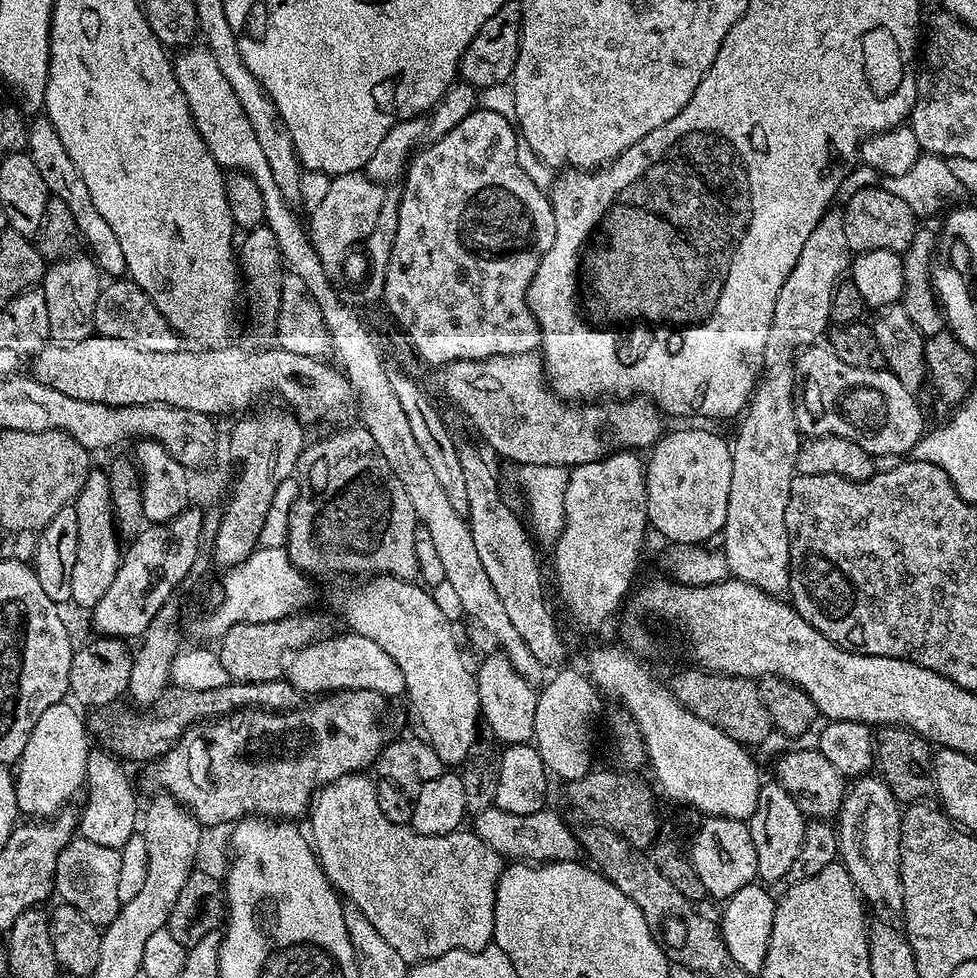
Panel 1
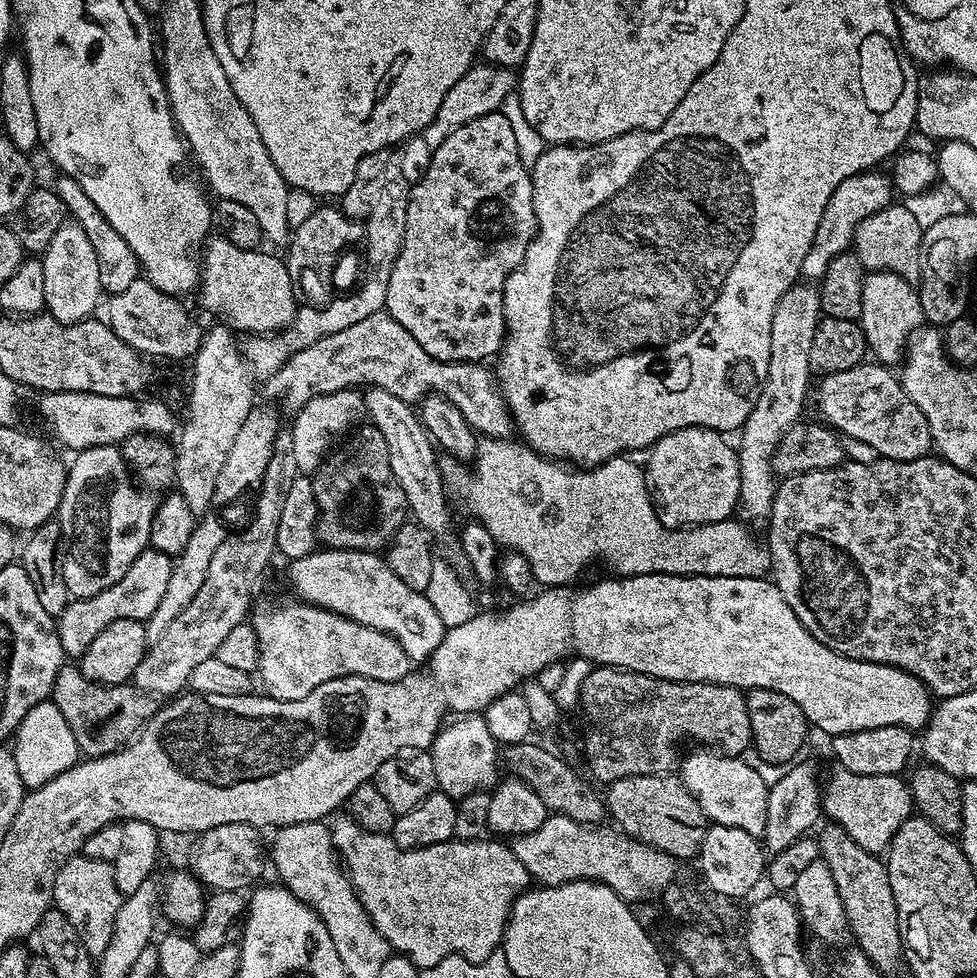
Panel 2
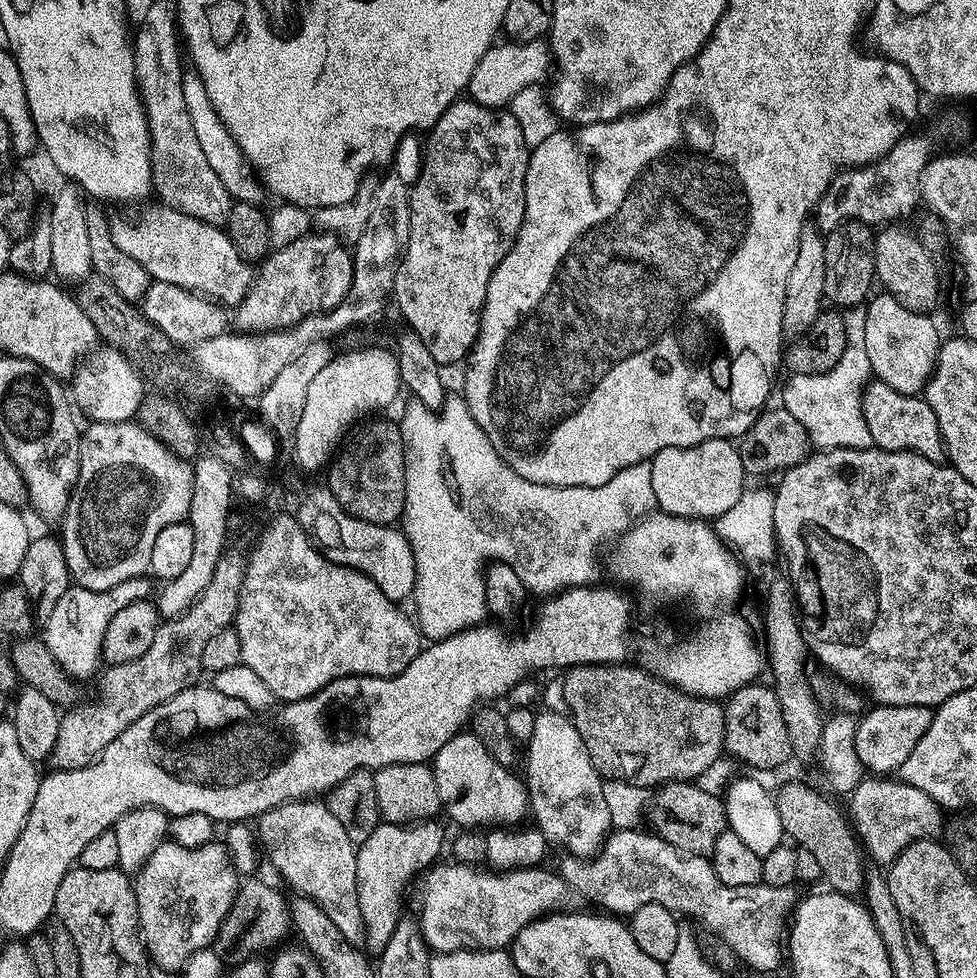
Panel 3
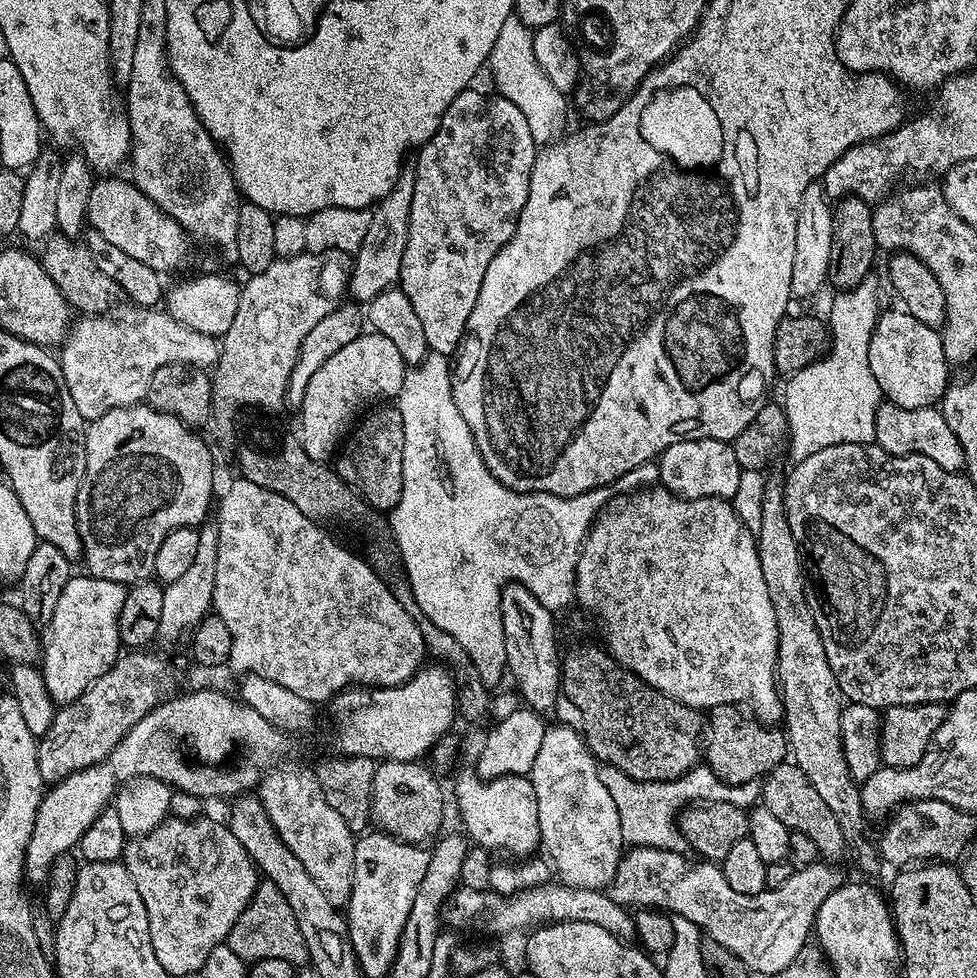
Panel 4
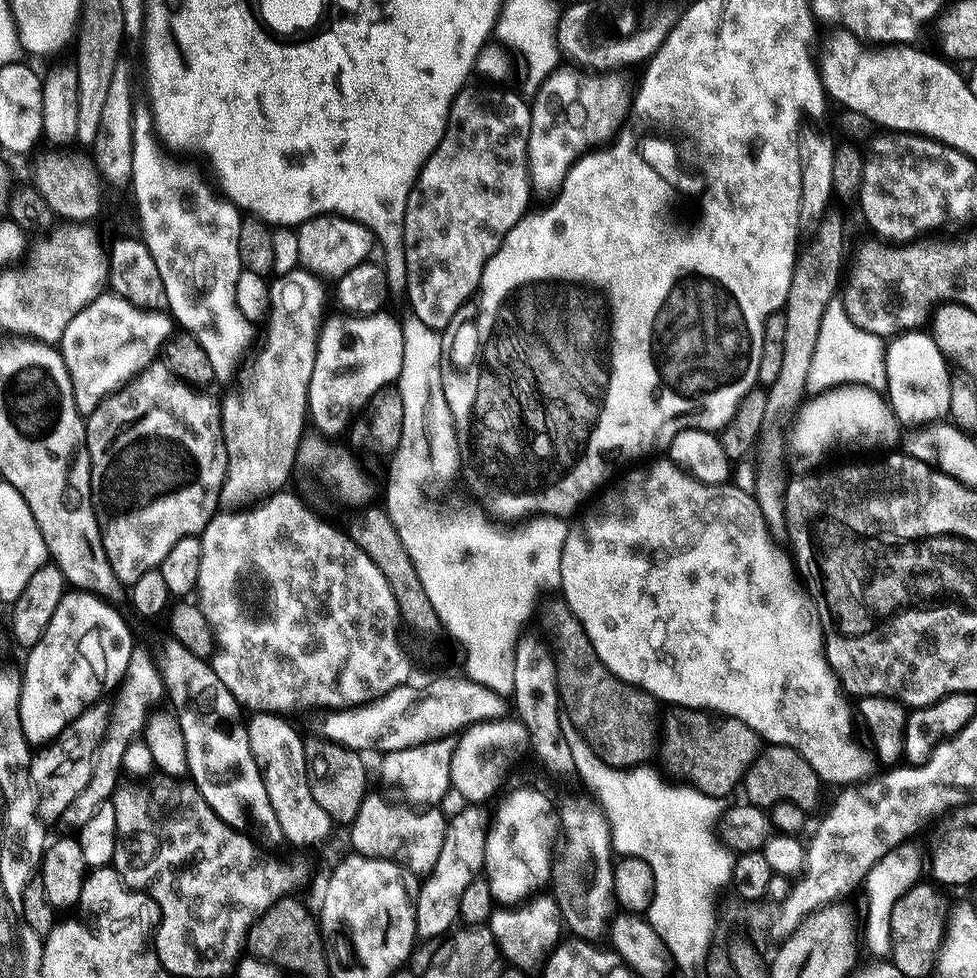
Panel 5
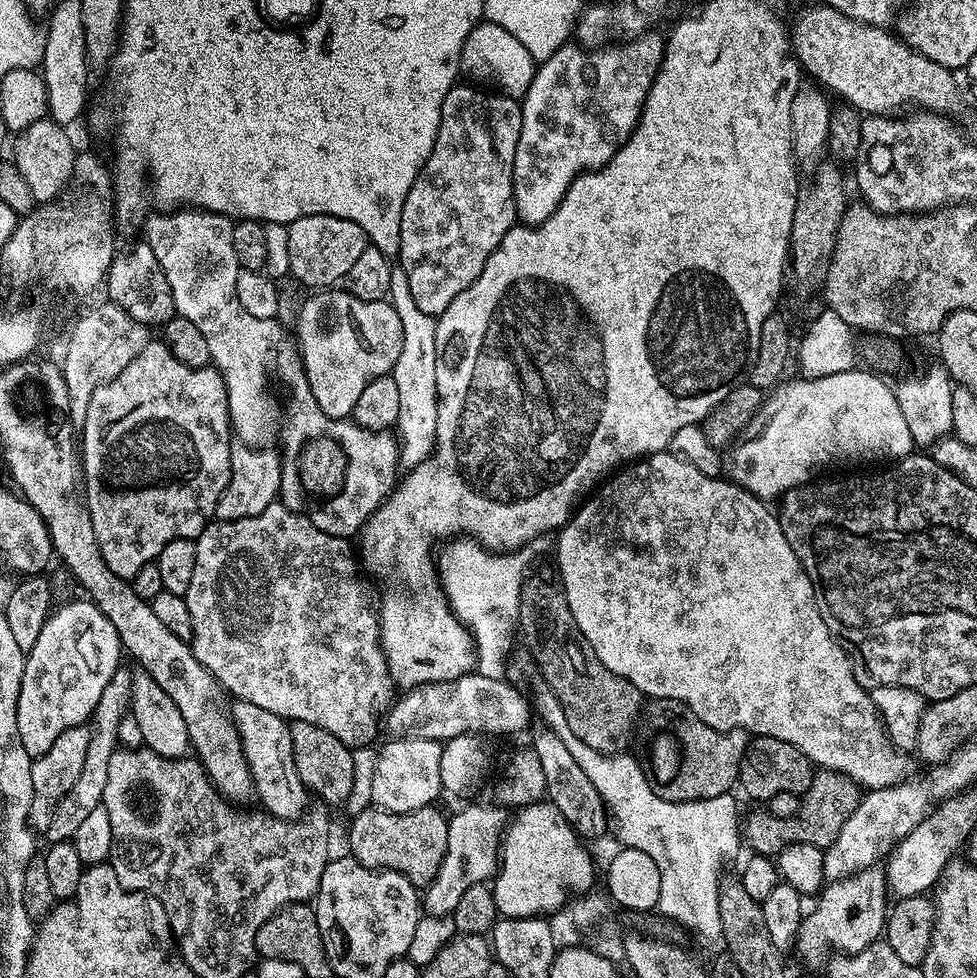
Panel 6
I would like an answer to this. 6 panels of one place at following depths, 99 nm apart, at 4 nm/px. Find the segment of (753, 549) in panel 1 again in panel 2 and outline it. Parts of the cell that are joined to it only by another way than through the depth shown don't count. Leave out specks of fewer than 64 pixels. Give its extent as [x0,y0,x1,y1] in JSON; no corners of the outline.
[739,282,821,519]

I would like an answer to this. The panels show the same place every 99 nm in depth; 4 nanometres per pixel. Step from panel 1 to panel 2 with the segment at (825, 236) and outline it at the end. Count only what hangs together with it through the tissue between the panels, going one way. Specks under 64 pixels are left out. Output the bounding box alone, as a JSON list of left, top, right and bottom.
[800,170,894,282]

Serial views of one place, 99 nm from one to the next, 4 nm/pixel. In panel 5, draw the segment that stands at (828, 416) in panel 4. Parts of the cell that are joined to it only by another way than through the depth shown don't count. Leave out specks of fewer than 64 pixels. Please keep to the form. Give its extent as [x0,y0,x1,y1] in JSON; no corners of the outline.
[807,297,887,396]

